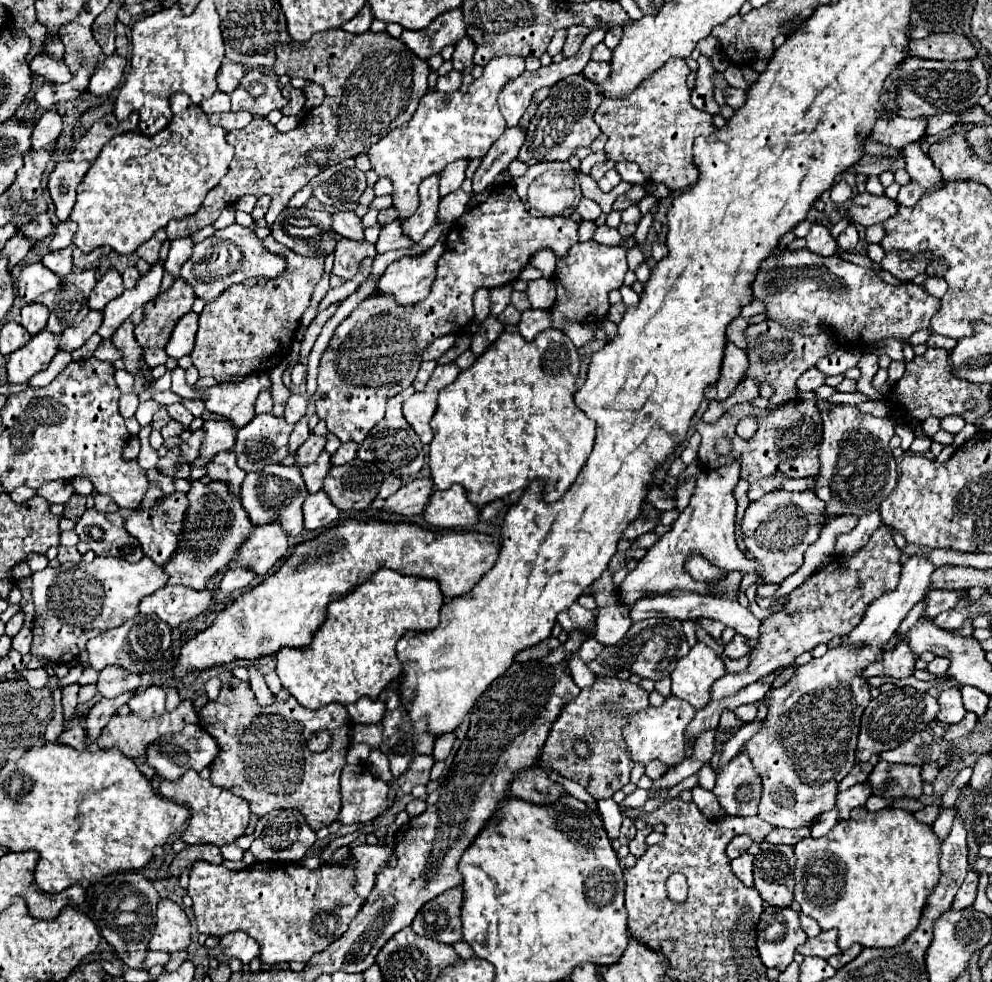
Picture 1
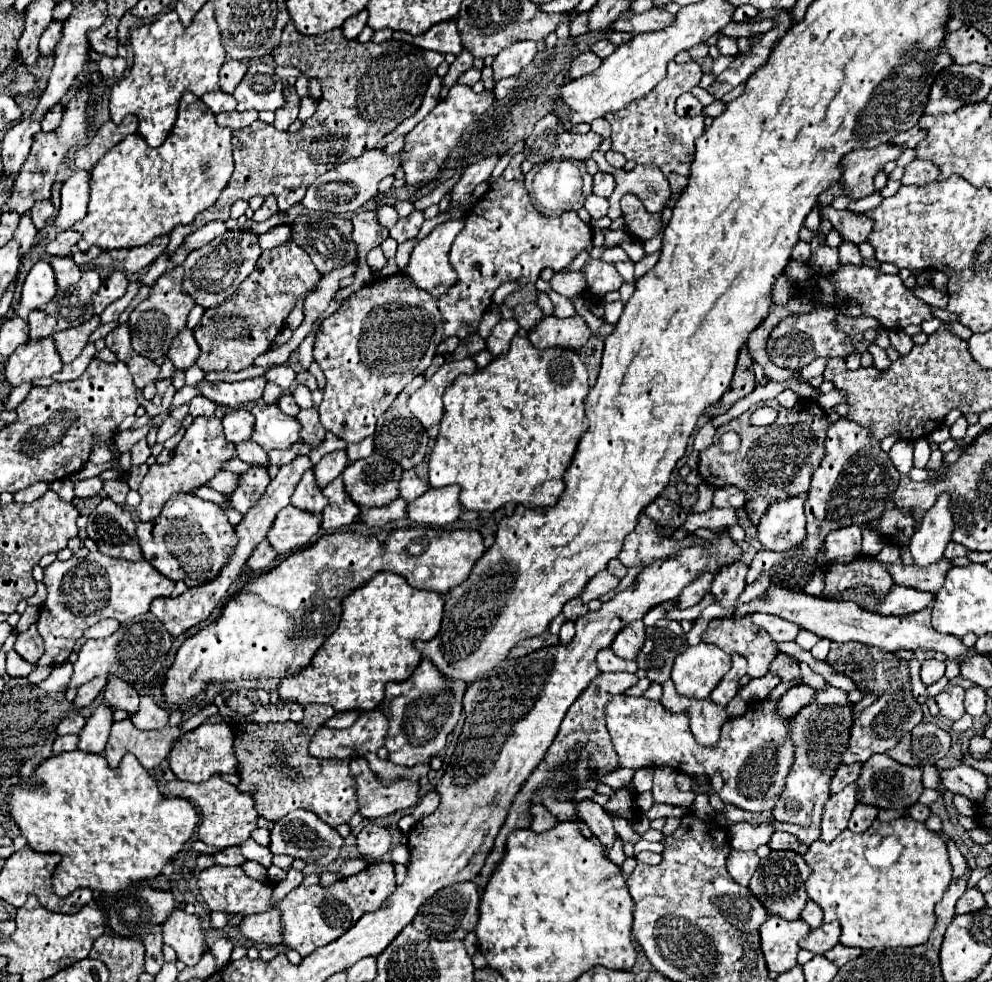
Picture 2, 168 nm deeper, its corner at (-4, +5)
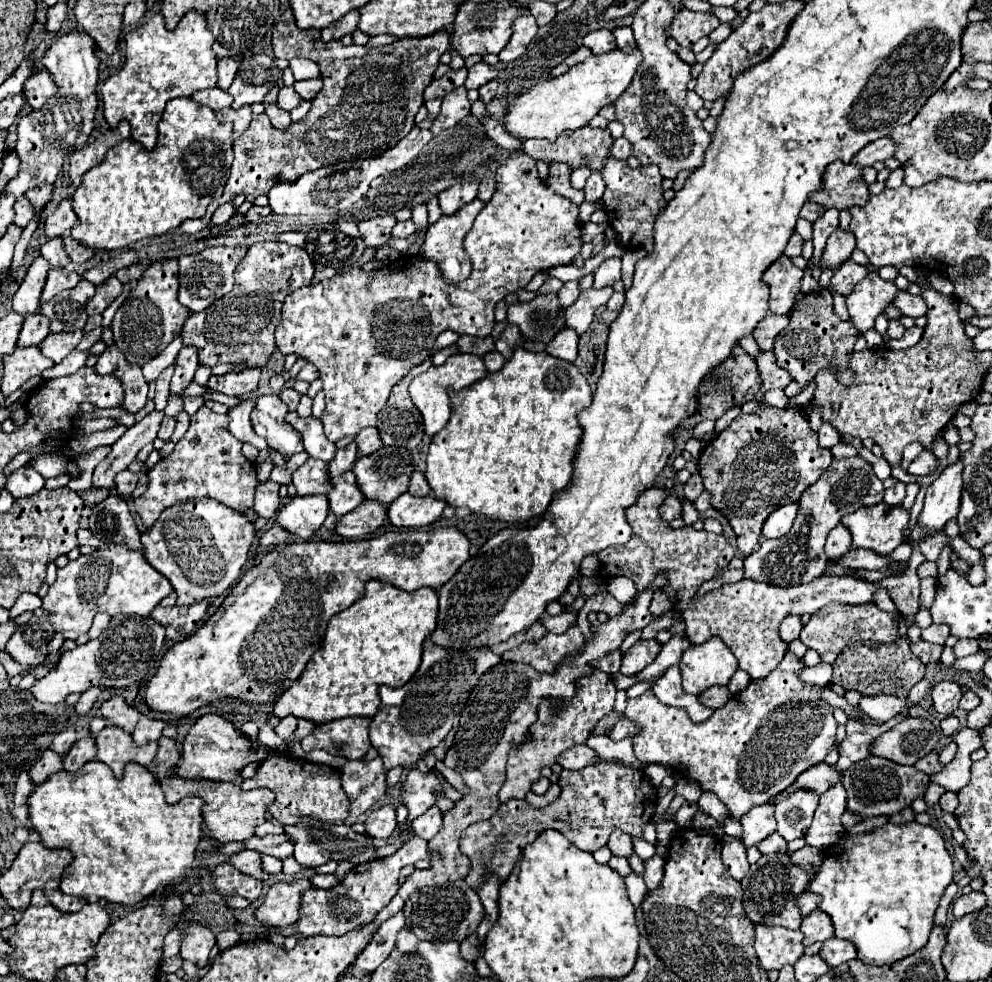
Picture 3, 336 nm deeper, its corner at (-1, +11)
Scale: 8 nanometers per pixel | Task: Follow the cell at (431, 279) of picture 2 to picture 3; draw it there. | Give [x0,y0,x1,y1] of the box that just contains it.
[418,198,484,283]

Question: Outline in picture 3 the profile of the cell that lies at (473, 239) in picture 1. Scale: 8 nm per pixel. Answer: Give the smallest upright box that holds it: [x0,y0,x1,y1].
[276,150,582,442]

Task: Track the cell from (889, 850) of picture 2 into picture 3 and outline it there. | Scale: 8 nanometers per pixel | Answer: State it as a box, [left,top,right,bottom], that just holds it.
[808,822,954,964]

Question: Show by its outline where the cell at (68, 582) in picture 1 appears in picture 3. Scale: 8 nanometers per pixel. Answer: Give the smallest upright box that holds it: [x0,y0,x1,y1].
[42,544,172,640]

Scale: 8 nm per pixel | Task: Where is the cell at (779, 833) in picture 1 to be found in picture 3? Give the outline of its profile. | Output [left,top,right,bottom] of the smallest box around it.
[758,832,788,854]

